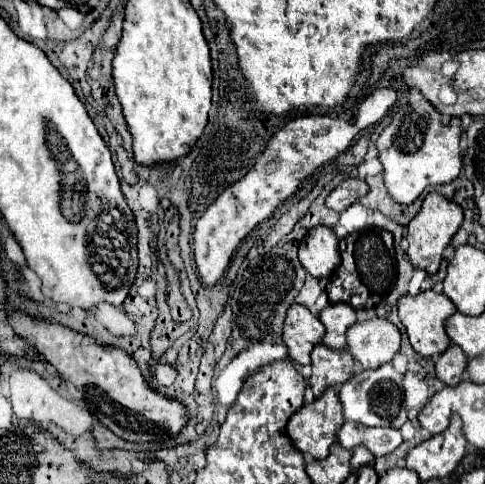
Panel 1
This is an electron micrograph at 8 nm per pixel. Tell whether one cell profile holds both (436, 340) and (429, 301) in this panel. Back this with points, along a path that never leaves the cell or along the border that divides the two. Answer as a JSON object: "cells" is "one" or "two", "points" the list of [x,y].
{"cells":"one","points":[[437,321]]}

